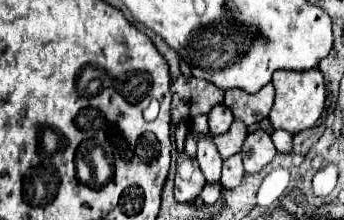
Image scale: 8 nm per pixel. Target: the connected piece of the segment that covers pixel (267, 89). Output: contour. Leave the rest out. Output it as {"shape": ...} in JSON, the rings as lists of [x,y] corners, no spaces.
{"shape":[[[268,84],[256,94],[244,90],[228,90],[224,104],[232,110],[236,120],[242,120],[246,126],[254,126],[268,118],[268,112],[274,104],[274,88]]]}

